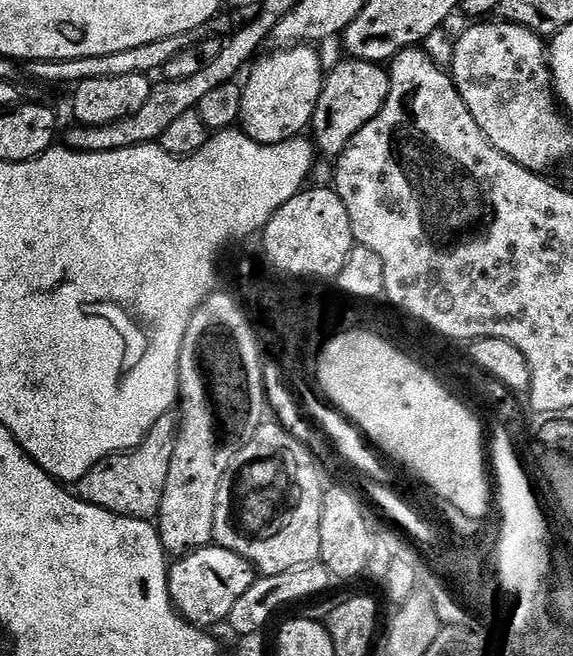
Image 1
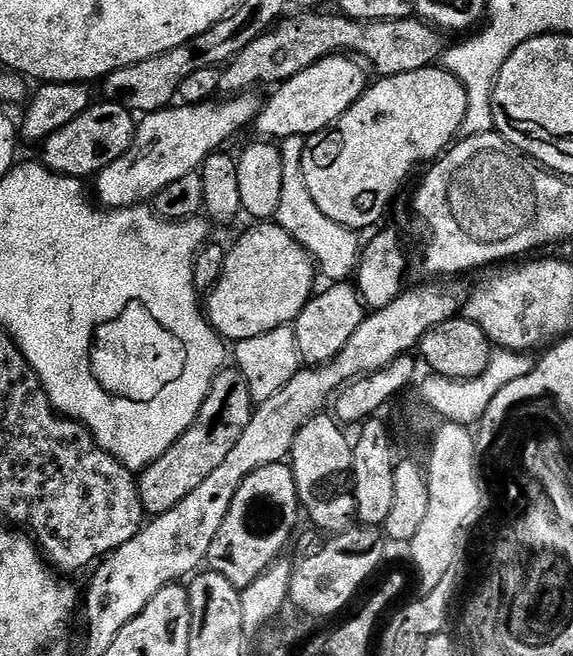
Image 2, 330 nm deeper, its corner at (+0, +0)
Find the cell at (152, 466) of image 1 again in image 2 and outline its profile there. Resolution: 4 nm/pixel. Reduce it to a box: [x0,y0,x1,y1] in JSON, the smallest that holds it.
[139,368,253,518]

